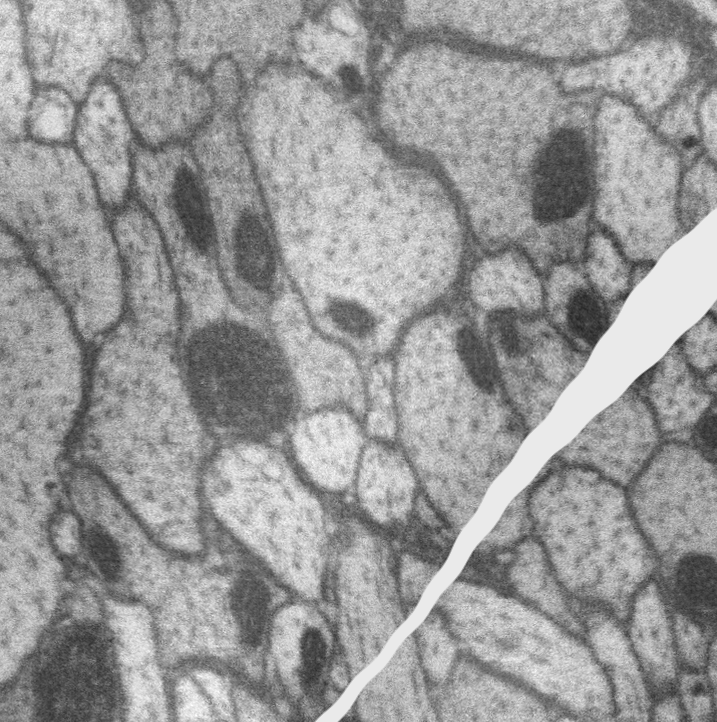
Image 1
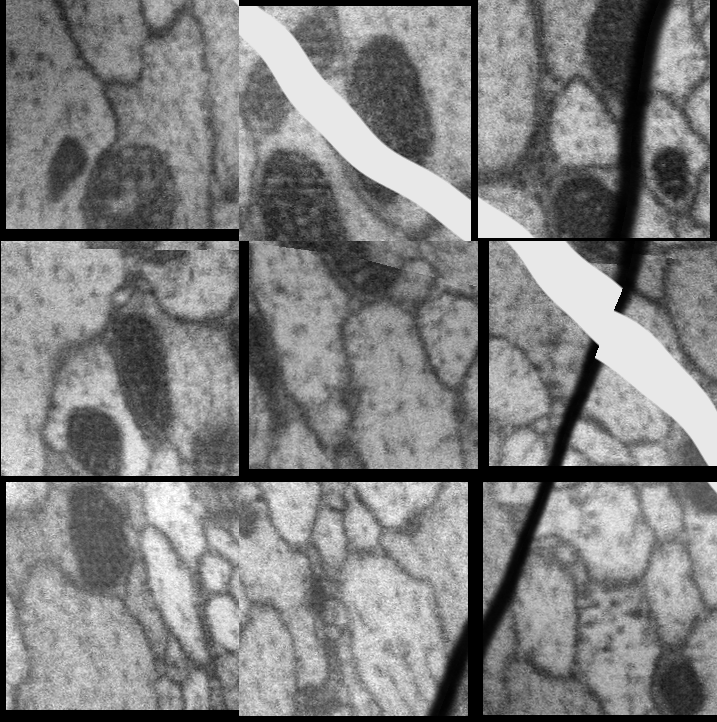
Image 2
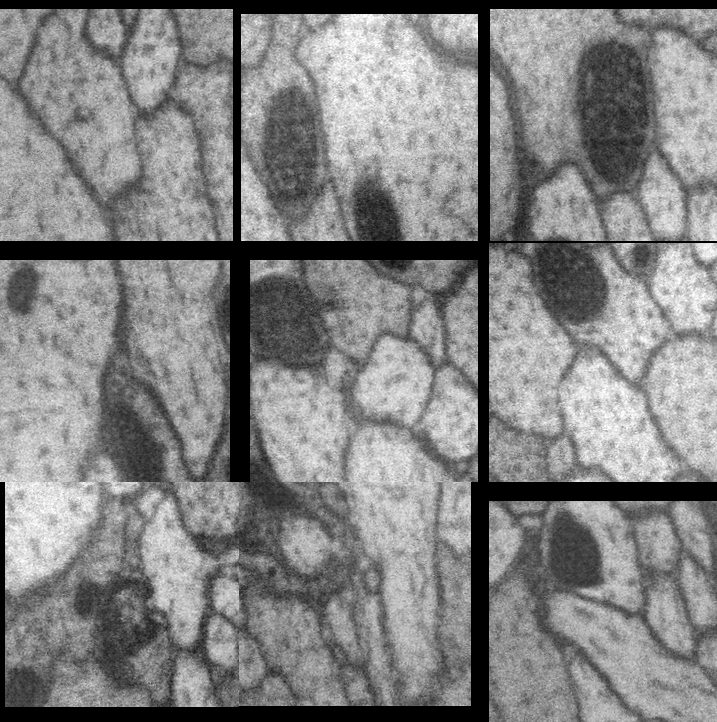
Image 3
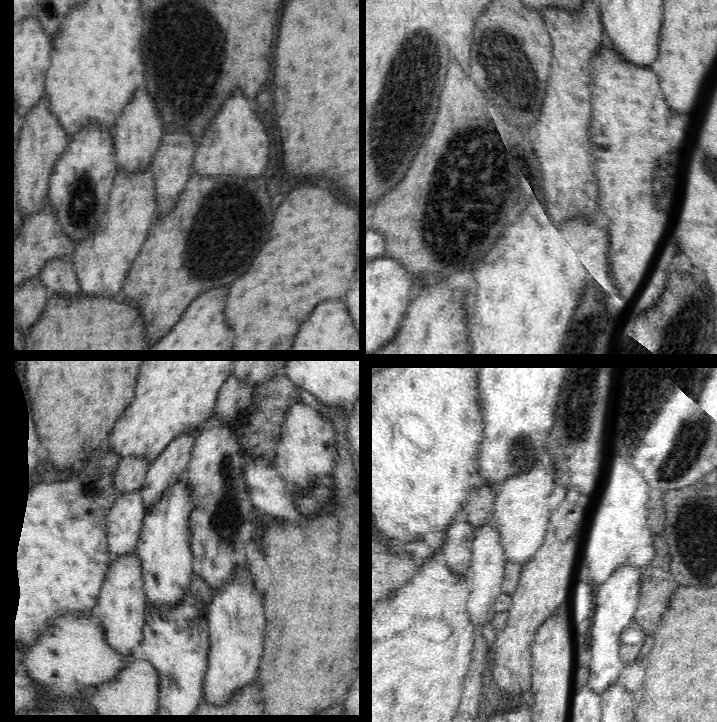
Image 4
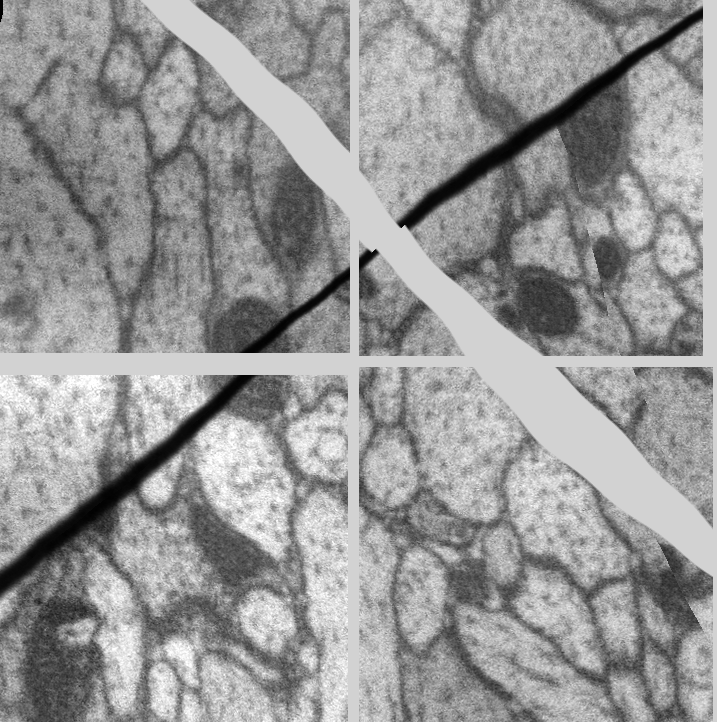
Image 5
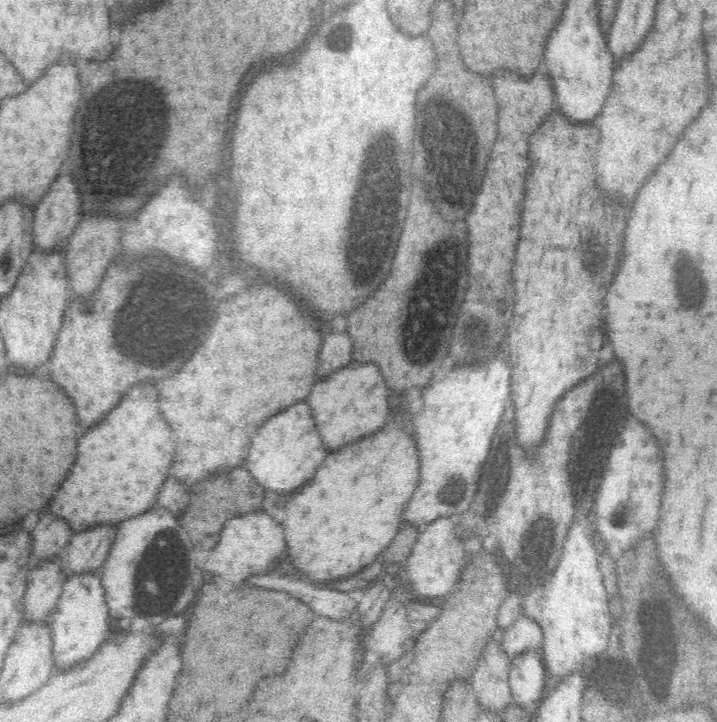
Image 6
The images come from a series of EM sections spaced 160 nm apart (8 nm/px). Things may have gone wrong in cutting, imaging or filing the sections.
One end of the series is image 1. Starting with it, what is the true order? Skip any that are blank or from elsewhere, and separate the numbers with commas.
1, 5, 3, 6, 4, 2

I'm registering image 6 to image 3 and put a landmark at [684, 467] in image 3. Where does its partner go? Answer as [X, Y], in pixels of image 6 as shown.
[46, 530]

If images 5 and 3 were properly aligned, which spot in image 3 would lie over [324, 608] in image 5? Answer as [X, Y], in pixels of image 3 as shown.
[376, 551]

